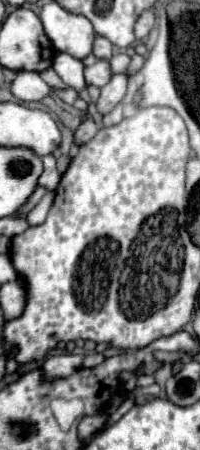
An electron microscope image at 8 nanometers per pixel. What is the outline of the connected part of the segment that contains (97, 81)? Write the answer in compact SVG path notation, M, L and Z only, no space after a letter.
M99 59L95 65L85 67L85 83L87 83L87 85L103 87L105 81L109 81L111 75L113 75L113 73L111 73L111 69L109 69L107 59Z

